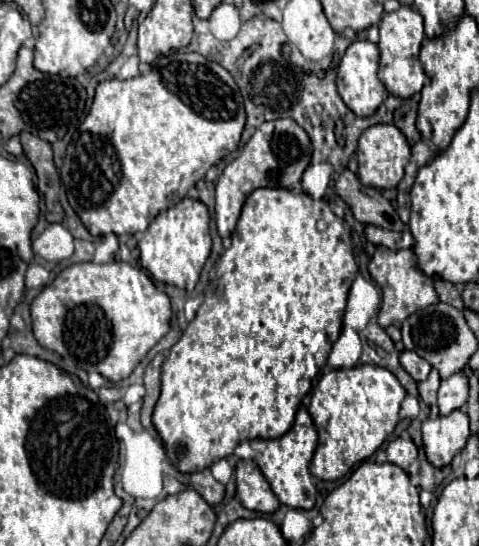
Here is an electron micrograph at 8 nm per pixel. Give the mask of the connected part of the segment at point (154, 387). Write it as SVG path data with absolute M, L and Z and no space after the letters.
M156 354L144 372L146 396L144 396L144 406L142 406L142 426L164 446L164 442L160 440L160 436L152 424L152 412L154 412L154 406L158 402L158 396L160 396L160 366L162 366L162 362L164 362L164 356Z

